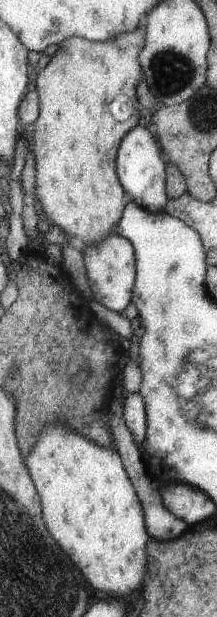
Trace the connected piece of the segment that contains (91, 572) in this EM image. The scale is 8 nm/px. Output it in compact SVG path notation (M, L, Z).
M64 420L60 423L56 422L46 427L37 438L33 449L26 455L26 466L29 466L30 478L36 483L37 493L40 495L42 503L42 518L45 521L45 526L49 529L49 533L53 535L53 539L62 546L62 550L66 550L68 558L74 562L74 566L78 566L78 570L82 570L82 574L86 574L86 580L94 590L98 592L106 592L112 598L118 598L124 594L130 594L132 590L136 590L145 578L144 574L148 570L148 531L145 529L145 514L142 514L140 504L138 504L137 494L134 494L133 483L128 482L129 475L126 474L125 468L122 468L122 463L118 454L114 452L114 448L102 448L96 443L84 438L82 434L74 432L72 428L68 428L64 424Z

